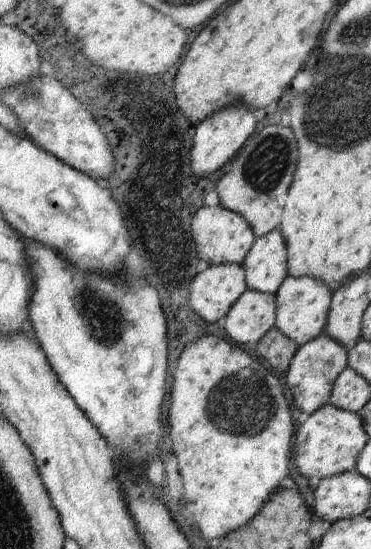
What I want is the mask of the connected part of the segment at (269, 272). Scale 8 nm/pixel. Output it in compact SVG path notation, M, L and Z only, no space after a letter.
M280 229L256 237L241 265L249 289L275 295L288 275L288 252Z

